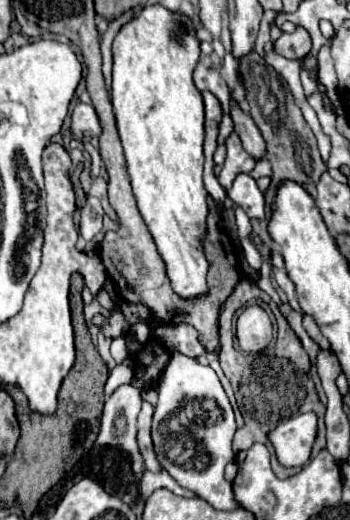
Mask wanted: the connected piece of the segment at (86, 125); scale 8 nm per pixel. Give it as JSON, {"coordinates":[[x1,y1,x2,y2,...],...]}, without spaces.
{"coordinates":[[79,102,73,108,73,114,71,114,71,132,73,132,75,138,99,136,101,134,99,118,97,118,97,112,95,112,95,108,91,104]]}

